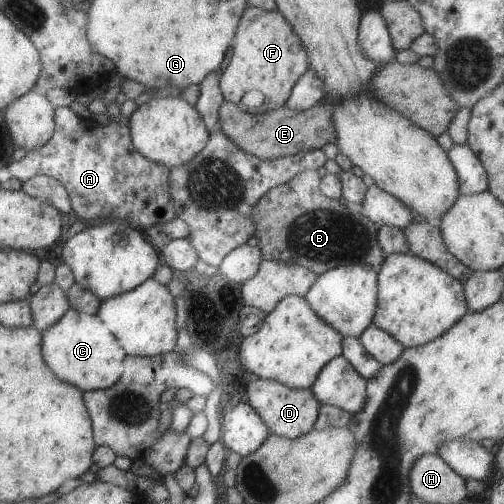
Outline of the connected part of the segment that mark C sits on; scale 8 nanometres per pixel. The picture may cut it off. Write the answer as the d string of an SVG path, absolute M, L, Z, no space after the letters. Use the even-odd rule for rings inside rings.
M68 308L56 324L41 331L41 336L44 342L44 362L56 374L57 379L80 388L82 392L105 390L120 379L126 352L123 352L118 340L110 334L110 330L106 330L97 315Z

